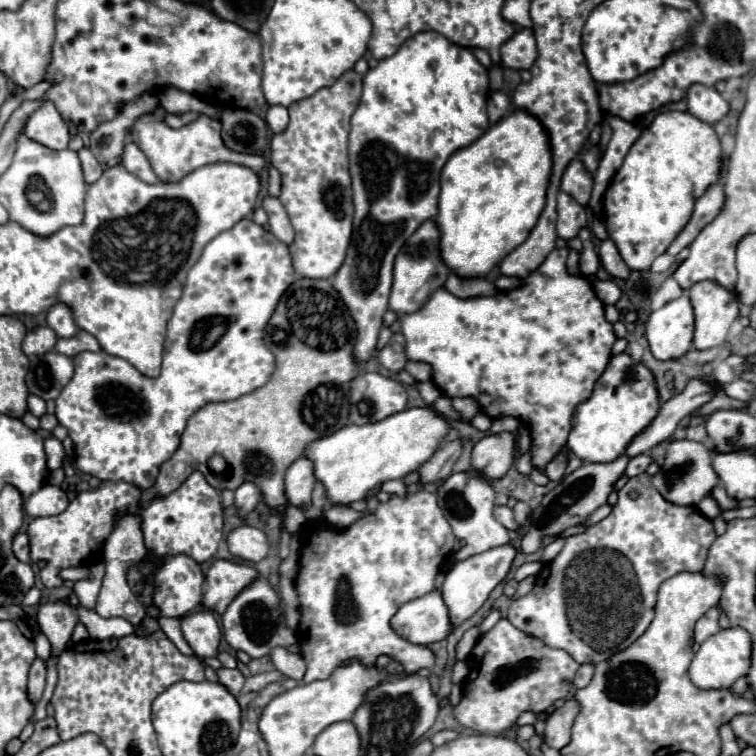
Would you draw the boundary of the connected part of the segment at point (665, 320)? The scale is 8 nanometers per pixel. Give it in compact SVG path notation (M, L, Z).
M689 297L669 301L647 319L651 353L661 361L681 359L693 343L693 309Z

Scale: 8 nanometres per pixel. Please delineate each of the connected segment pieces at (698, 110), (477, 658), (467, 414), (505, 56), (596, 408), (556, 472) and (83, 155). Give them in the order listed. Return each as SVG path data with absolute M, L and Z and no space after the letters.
M691 85L687 93L689 113L709 125L715 125L729 113L729 103L721 97L721 93L713 87Z
M499 619L497 625L479 639L477 647L473 647L471 673L465 681L463 697L459 705L453 707L453 715L465 729L473 729L475 733L505 733L523 711L539 713L559 699L569 699L577 669L579 663L573 661L569 653L561 649L551 649L545 643L541 643L537 637L527 637L507 619Z
M453 399L453 409L461 413L463 423L469 423L479 413L479 405L475 399Z
M531 29L517 31L509 41L501 45L501 63L511 69L529 69L537 59L535 37Z
M619 353L611 357L605 373L595 383L589 401L577 407L567 447L587 463L615 461L625 453L633 437L637 437L651 425L659 409L661 403L657 397L653 373L641 361L635 361L629 353Z
M567 448L563 449L553 458L553 461L550 461L546 467L546 476L551 481L559 482L564 476L565 469L567 466Z
M83 147L83 149L79 151L79 159L81 159L81 165L83 165L85 181L87 181L89 185L91 185L91 183L95 183L95 181L101 177L101 173L103 173L103 169L101 169L99 161L95 159L95 155L93 155L87 147Z

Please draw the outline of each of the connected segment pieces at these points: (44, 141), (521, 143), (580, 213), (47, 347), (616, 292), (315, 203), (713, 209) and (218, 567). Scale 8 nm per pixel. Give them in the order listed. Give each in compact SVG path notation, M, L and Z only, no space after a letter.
M43 101L43 105L29 117L25 133L29 139L49 149L67 149L71 139L69 123L57 113L57 107L51 101Z
M525 109L511 111L505 119L491 125L475 143L453 153L441 171L439 215L435 217L441 233L441 257L445 265L461 277L483 277L505 255L521 245L545 207L551 167L553 155L549 153L549 137L545 137L541 121L537 121L537 117L529 117Z
M559 191L559 195L557 195L557 213L559 213L557 233L561 239L577 237L579 229L587 225L585 209L563 191Z
M37 327L27 333L23 339L23 353L25 355L45 355L55 349L57 335L49 327Z
M609 279L609 281L595 281L593 289L597 293L597 297L605 303L605 305L613 305L619 301L621 297L621 289Z
M343 73L335 85L319 89L315 95L289 107L289 127L271 139L271 163L279 169L283 187L281 203L295 229L295 241L289 247L297 275L309 279L331 279L349 247L353 231L351 175L347 157L349 117L361 99L361 75Z
M717 183L717 185L709 187L709 191L707 191L703 197L697 199L695 211L693 211L689 223L687 223L685 229L675 237L675 241L669 245L667 253L669 253L669 255L679 255L685 247L689 247L689 245L695 241L697 233L701 233L701 229L703 229L705 225L709 225L709 223L717 217L721 205L723 205L723 183Z
M215 559L213 565L207 571L207 591L203 595L203 607L211 609L215 613L223 613L229 605L229 601L233 601L233 597L245 589L259 573L243 563L233 563L233 561L225 561L225 559Z

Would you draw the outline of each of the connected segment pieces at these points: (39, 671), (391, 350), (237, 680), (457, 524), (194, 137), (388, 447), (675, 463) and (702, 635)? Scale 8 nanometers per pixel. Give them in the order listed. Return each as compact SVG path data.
M35 659L29 671L29 701L39 703L45 689L45 661Z
M395 333L391 337L391 341L377 353L377 361L385 369L389 369L393 373L401 371L405 367L405 363L407 363L407 357L405 357L405 337L401 333Z
M221 667L221 669L217 669L217 677L219 677L219 683L225 685L225 687L229 689L229 693L233 693L233 695L239 695L239 691L243 689L245 677L241 675L239 669Z
M455 473L449 479L445 479L445 483L439 487L439 495L437 495L439 507L443 509L445 519L451 523L453 535L461 541L461 549L451 555L449 567L477 553L509 543L507 529L501 523L497 523L493 517L493 507L495 507L493 499L495 499L495 491L491 483L477 473Z
M157 105L155 111L141 115L133 123L131 135L133 135L133 143L147 155L147 159L161 183L181 181L181 177L189 175L193 169L199 169L203 165L211 165L211 163L221 163L221 161L245 165L257 173L265 165L265 157L257 157L255 153L233 153L233 149L225 147L225 143L221 141L221 123L217 119L201 115L197 121L183 125L181 129L171 129L165 123L165 111L161 105Z
M431 407L405 409L379 423L361 427L345 425L333 435L309 443L303 451L303 457L313 463L315 481L323 483L327 501L331 505L349 505L353 501L373 497L375 493L369 491L379 489L385 481L403 479L407 473L417 471L417 467L421 467L437 451L447 431L449 425Z
M683 439L683 441L669 443L665 463L663 463L661 471L653 477L651 483L667 501L671 501L675 505L697 507L701 503L701 499L719 483L719 477L717 477L717 473L713 473L711 451L697 441Z
M711 607L695 625L695 641L703 643L717 631L719 631L719 609Z

